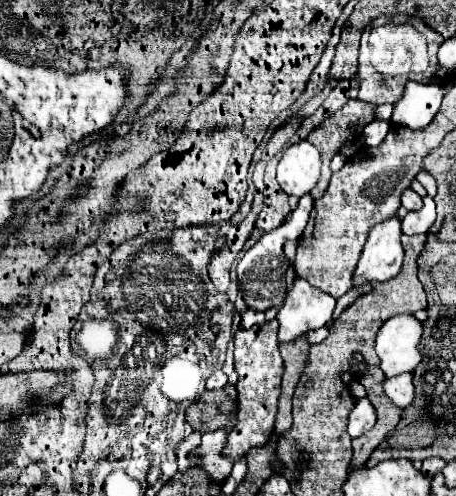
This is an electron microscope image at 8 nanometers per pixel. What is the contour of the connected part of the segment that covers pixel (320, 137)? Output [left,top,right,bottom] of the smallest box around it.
[307,99,375,199]

